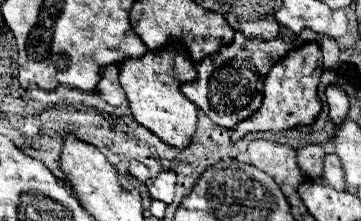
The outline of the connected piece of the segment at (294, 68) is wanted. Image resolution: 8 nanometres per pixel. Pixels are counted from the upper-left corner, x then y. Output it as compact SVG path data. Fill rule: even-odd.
M305 42L299 48L291 50L277 64L273 64L273 68L269 70L267 80L265 80L265 94L263 94L261 108L251 118L243 120L241 124L237 124L233 128L233 132L231 132L233 142L237 142L245 134L257 132L257 130L287 130L287 128L295 128L295 126L303 126L303 124L313 124L321 110L321 102L317 96L317 84L319 84L321 72L323 72L321 48L317 42ZM307 60L315 60L315 68L311 74L307 74L307 68L305 68Z

